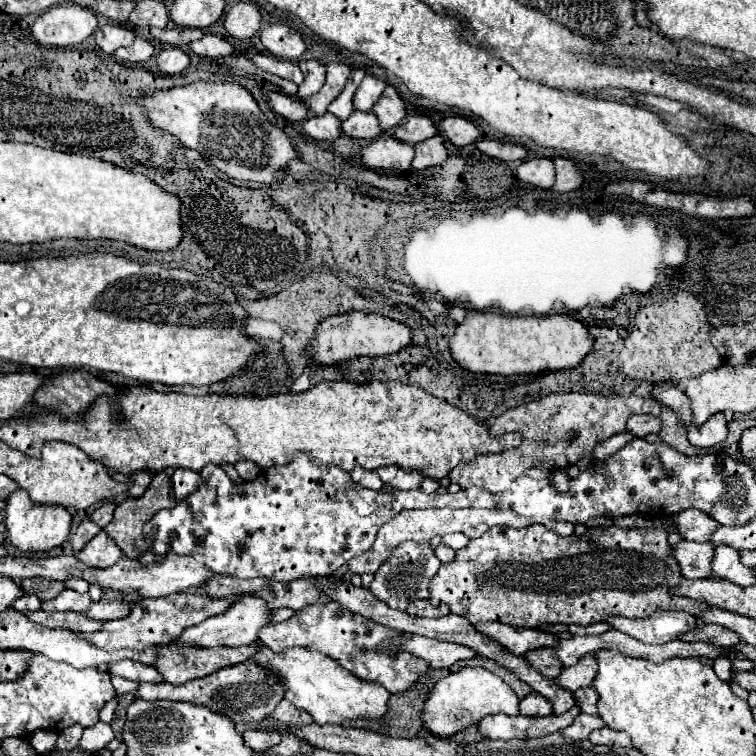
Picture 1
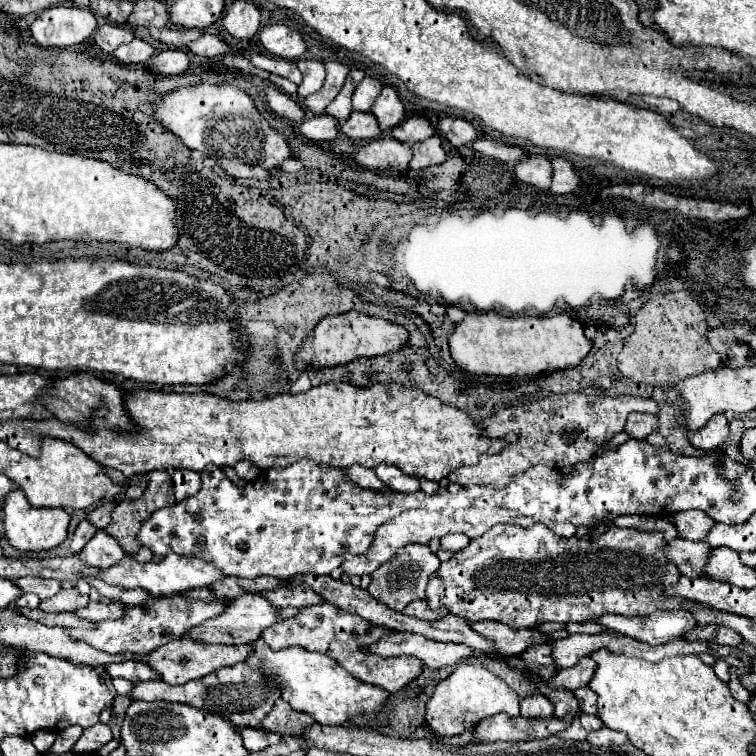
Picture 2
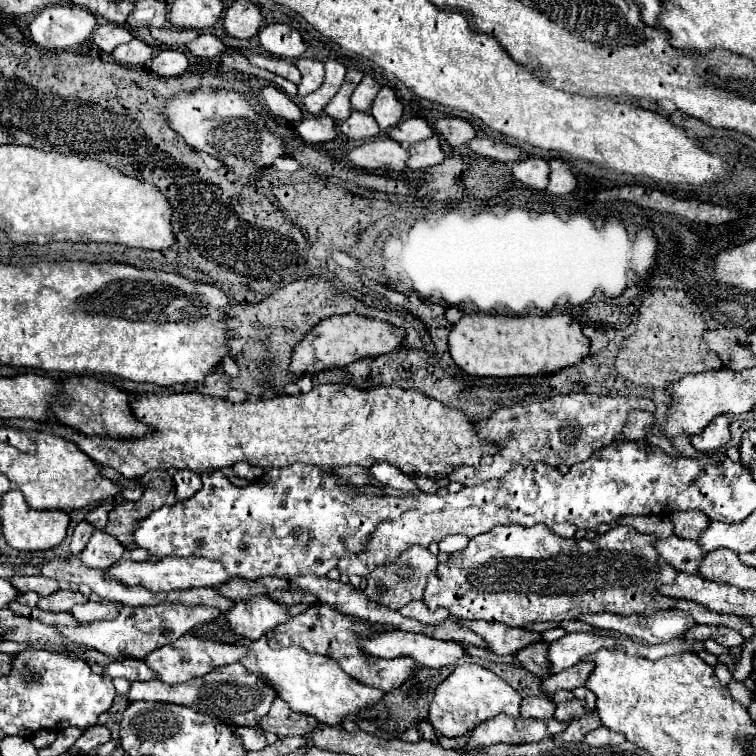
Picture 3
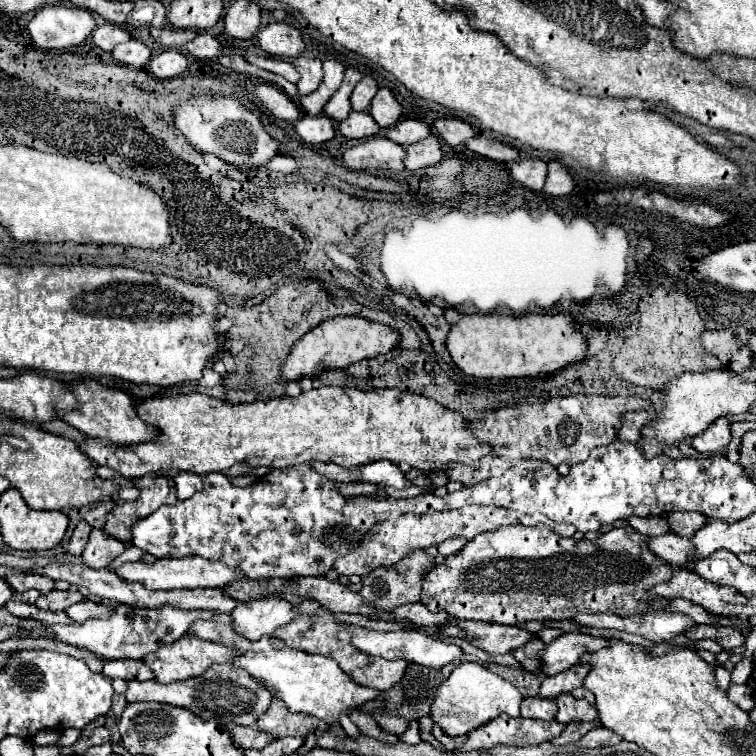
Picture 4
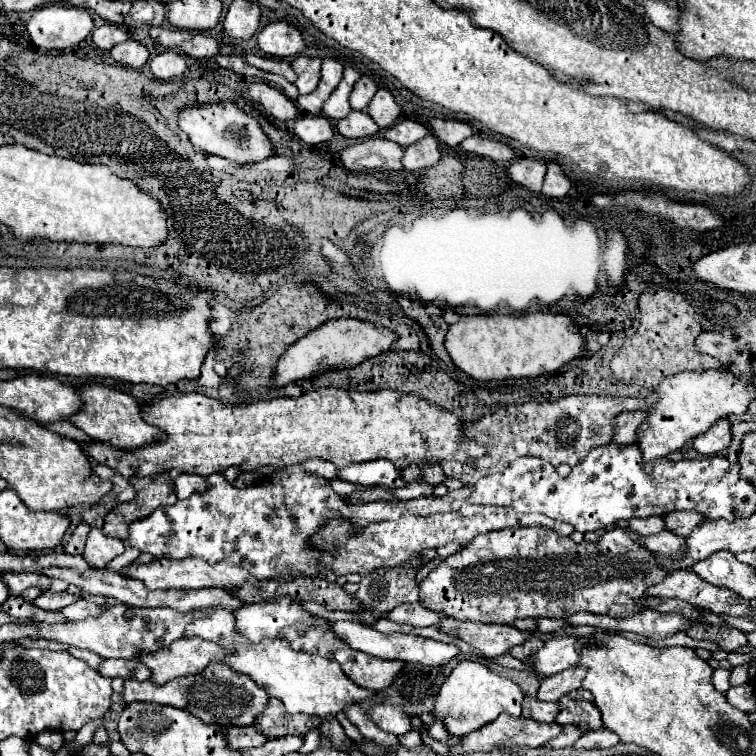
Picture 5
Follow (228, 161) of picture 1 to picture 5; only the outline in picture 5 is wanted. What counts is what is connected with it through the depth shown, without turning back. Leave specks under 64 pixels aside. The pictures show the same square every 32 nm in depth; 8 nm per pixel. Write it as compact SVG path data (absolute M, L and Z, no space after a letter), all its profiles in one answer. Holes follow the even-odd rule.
M222 102L222 104L212 104L212 106L202 104L196 108L188 108L180 112L178 124L188 134L192 144L208 154L216 154L216 156L234 160L238 164L260 162L272 156L272 144L268 142L258 122L250 114L238 110L232 102Z

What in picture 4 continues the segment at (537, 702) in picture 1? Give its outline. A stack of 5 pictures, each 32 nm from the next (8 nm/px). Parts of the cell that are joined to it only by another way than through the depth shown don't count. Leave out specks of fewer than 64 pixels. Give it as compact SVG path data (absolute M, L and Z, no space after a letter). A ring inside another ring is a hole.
M524 698L522 700L522 716L524 718L534 718L534 720L554 720L558 712L556 702L544 700L544 698Z

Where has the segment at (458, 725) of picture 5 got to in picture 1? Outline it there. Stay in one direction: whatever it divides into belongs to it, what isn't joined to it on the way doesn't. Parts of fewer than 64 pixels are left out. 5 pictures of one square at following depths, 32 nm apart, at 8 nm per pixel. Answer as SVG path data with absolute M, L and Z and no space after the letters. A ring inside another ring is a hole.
M462 666L434 686L432 696L424 706L422 720L426 730L430 730L436 736L448 738L452 734L464 732L470 726L476 726L484 716L500 714L500 712L508 716L518 714L518 696L514 694L514 690L486 668Z

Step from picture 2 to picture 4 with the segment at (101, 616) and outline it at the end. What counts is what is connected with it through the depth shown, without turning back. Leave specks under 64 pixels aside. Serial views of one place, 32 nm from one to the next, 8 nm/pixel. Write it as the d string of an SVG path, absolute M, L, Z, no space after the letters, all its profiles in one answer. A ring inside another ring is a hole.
M82 600L82 602L76 602L76 604L72 604L70 608L66 608L66 616L70 616L74 622L88 620L88 618L108 616L108 612L112 612L112 606L94 604L94 602L90 602L90 600Z

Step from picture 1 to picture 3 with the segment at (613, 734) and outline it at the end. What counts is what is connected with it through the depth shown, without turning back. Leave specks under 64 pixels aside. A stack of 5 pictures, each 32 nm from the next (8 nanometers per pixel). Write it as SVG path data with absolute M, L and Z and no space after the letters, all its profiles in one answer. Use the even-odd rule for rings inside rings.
M600 726L600 728L592 730L592 732L588 732L588 736L584 736L582 742L592 746L592 748L598 748L598 746L616 746L616 744L620 744L624 740L626 740L624 736L612 732L608 728L604 728L604 726Z

